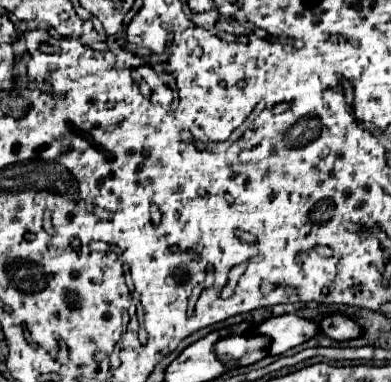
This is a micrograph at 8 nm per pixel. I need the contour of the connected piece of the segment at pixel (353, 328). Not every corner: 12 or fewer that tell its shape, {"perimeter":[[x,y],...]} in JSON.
{"perimeter":[[349,316],[321,320],[321,330],[333,340],[351,340],[363,328]]}

